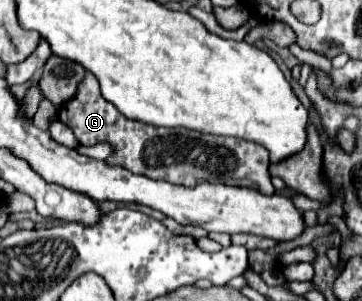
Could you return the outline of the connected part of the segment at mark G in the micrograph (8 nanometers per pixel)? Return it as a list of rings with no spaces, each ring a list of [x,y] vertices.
[[[86,73],[78,87],[78,93],[58,109],[58,119],[66,123],[80,145],[108,143],[112,155],[108,165],[120,165],[132,173],[168,181],[174,185],[196,185],[200,181],[216,181],[224,185],[240,185],[256,189],[264,195],[274,195],[276,189],[270,183],[268,151],[262,145],[240,141],[234,137],[200,135],[190,129],[166,129],[142,125],[126,119],[114,105],[108,105],[100,95],[100,87],[92,73]]]

